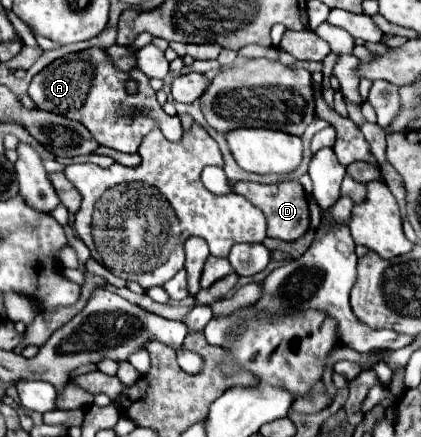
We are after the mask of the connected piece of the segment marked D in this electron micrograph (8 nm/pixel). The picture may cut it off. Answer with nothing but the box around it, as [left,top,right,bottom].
[234,180,310,240]

